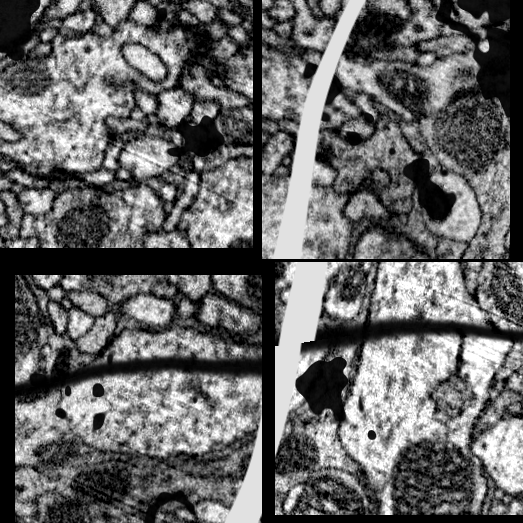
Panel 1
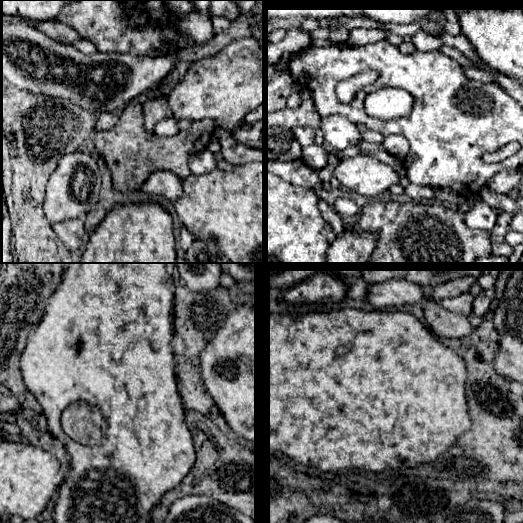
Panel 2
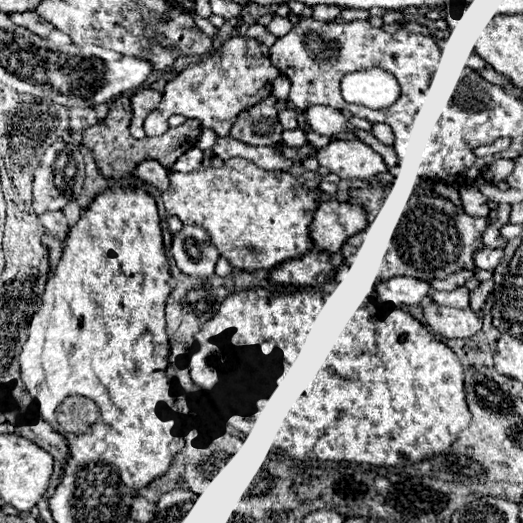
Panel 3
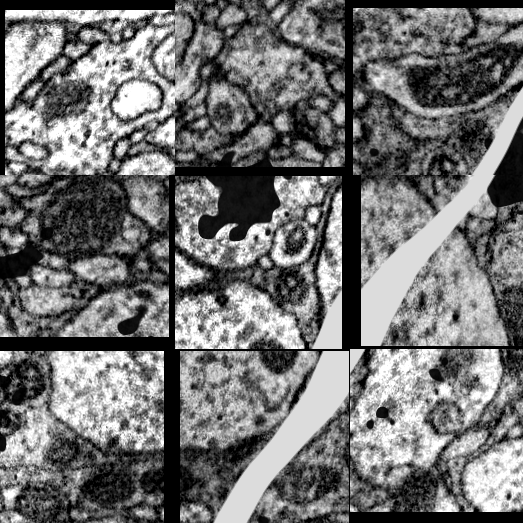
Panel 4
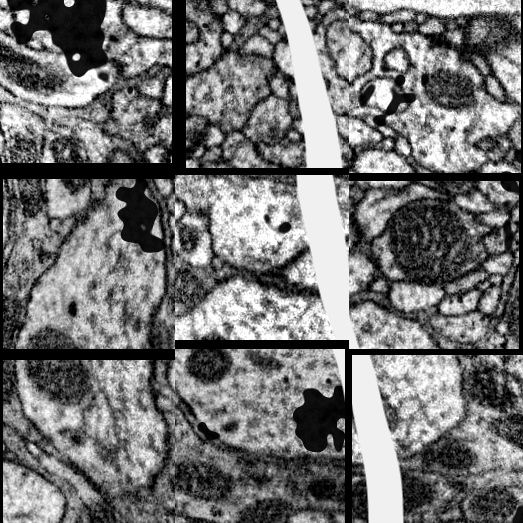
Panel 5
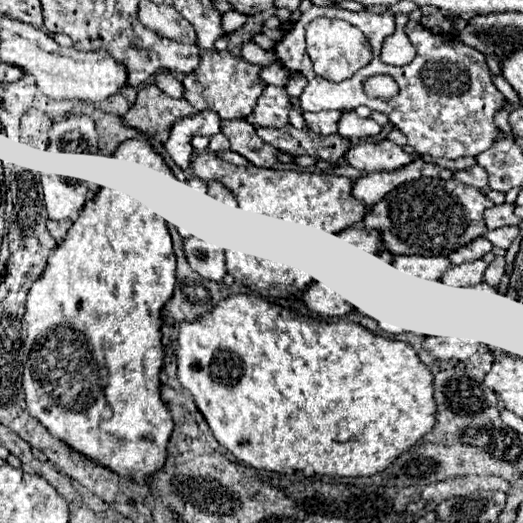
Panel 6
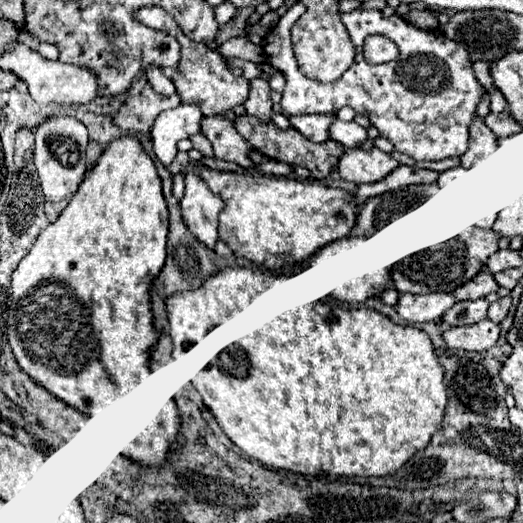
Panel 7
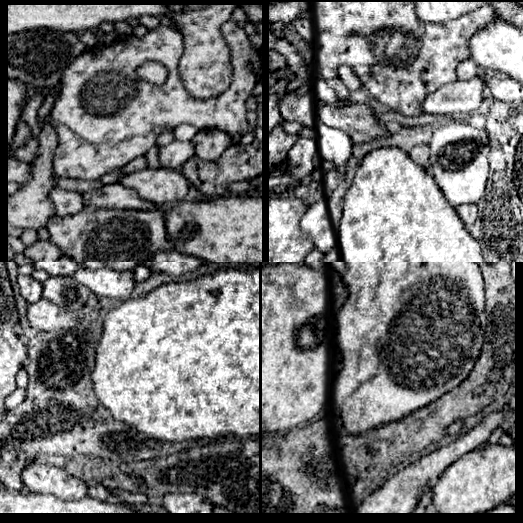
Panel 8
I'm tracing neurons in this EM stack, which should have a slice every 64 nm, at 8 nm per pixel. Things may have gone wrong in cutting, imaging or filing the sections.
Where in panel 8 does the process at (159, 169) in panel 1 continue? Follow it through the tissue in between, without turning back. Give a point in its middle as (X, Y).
(159, 187)

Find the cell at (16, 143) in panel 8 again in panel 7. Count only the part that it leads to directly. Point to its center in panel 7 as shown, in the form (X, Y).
(499, 105)

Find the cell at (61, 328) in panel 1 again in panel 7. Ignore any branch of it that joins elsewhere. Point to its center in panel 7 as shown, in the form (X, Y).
(498, 311)

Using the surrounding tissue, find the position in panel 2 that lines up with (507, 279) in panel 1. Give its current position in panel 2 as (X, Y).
(30, 270)

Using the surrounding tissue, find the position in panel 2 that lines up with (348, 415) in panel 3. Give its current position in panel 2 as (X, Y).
(348, 420)

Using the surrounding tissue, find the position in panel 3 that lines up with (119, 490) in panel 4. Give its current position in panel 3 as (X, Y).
(392, 500)

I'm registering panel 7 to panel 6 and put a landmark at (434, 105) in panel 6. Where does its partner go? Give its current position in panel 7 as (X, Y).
(417, 104)

